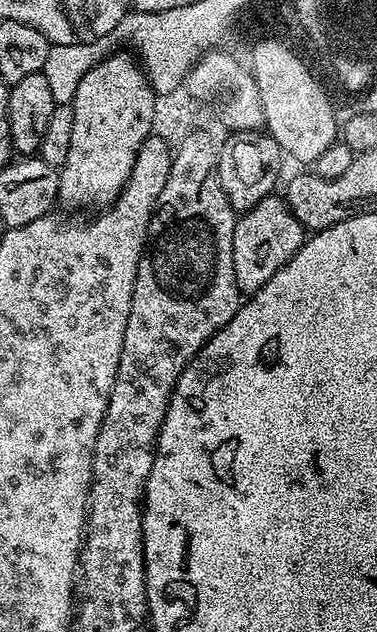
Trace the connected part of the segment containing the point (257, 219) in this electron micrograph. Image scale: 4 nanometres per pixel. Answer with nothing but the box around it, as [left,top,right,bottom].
[233,194,307,293]

